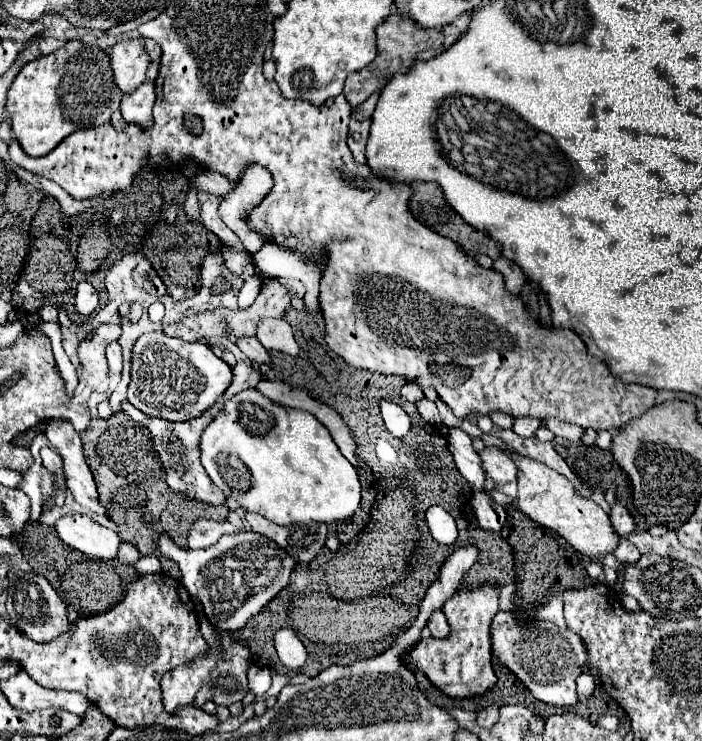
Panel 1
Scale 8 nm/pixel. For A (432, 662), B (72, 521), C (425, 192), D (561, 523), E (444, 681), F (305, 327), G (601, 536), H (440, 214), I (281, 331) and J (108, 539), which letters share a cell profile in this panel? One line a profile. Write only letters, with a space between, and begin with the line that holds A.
A E
B J
C H
D G
F
I

